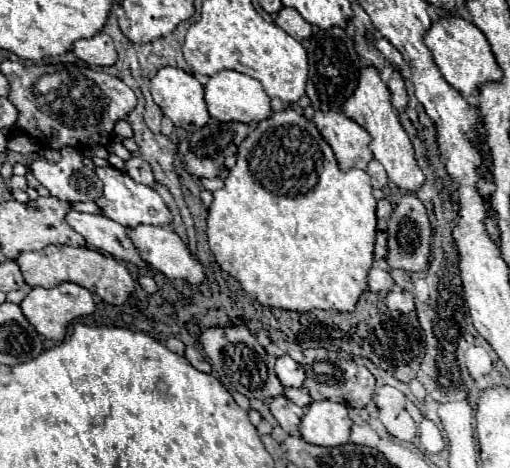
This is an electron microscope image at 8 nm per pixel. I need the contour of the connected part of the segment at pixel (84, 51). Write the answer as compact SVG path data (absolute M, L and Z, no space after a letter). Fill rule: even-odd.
M98 32L96 36L92 36L88 40L74 42L72 52L90 66L112 66L118 60L118 54L114 50L114 42L104 32Z

